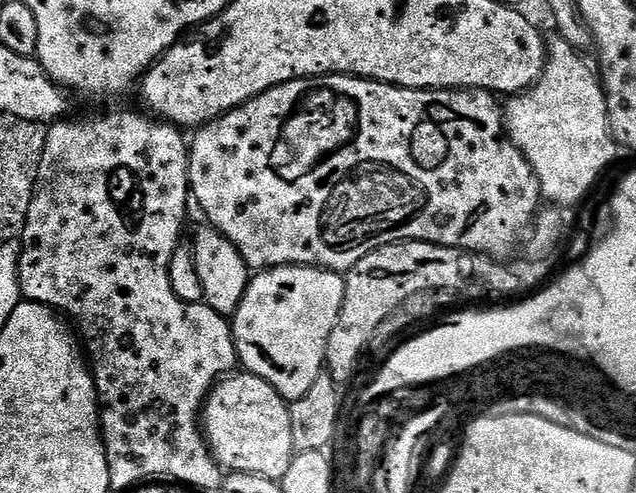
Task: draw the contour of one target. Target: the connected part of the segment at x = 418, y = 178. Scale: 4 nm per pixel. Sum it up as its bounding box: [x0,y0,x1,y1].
[187,74,543,272]

